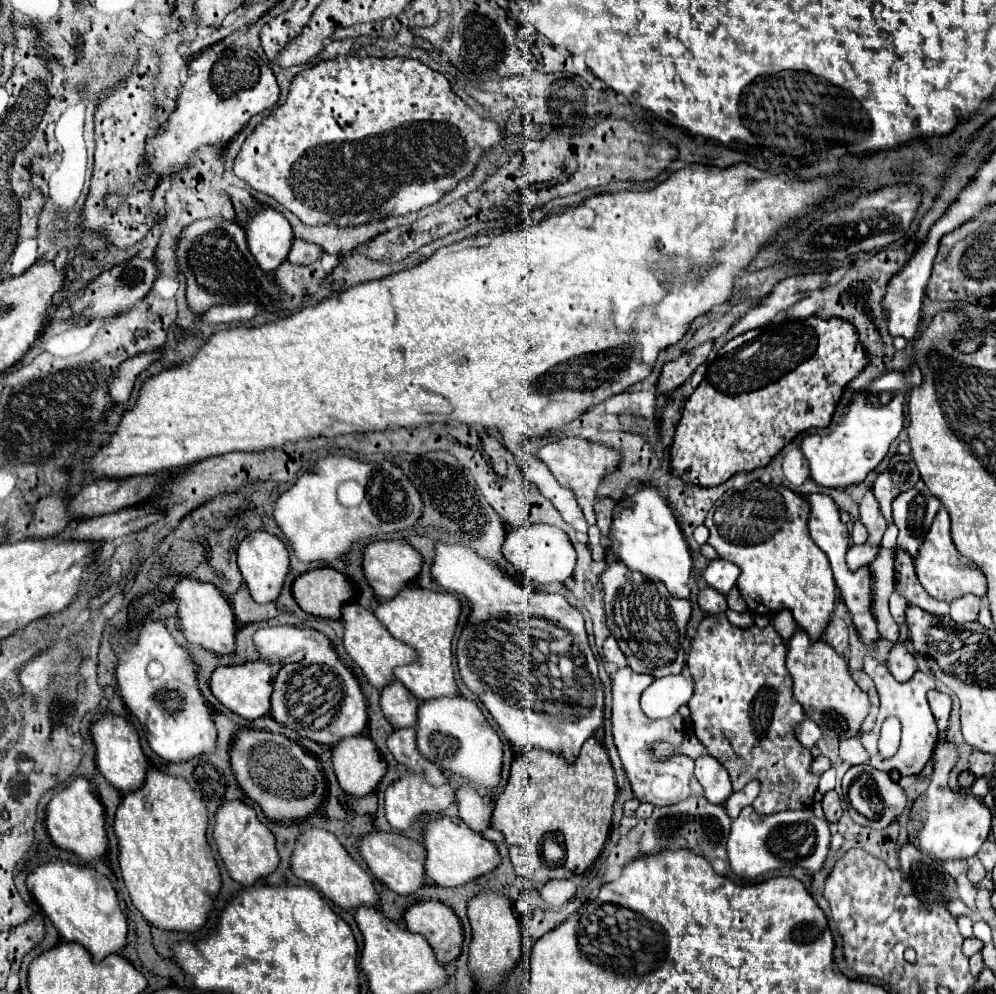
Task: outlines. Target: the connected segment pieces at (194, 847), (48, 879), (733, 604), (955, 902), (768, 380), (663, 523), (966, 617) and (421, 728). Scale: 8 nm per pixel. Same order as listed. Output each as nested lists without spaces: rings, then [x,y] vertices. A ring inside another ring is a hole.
[[[150,768],[146,774],[146,782],[132,794],[122,798],[118,806],[114,832],[120,844],[120,870],[130,892],[132,904],[140,910],[144,920],[166,932],[186,932],[192,934],[204,928],[210,912],[212,898],[220,892],[222,880],[212,856],[212,848],[206,838],[208,812],[200,796],[186,784],[182,778],[174,778],[166,772]]]
[[[48,862],[38,866],[26,880],[28,890],[34,894],[44,914],[58,928],[62,940],[82,944],[94,962],[102,962],[110,954],[120,954],[126,948],[128,920],[120,910],[116,890],[96,870],[72,862]]]
[[[732,588],[726,598],[728,598],[728,608],[730,608],[730,610],[734,610],[734,612],[746,612],[746,610],[748,610],[744,598],[742,598],[740,592],[738,592],[738,588]]]
[[[946,899],[948,910],[954,915],[972,915],[972,911],[966,907],[959,899]]]
[[[810,316],[810,318],[786,320],[786,322],[770,324],[770,326],[764,326],[764,328],[756,328],[756,330],[750,330],[750,332],[738,336],[736,340],[724,344],[718,350],[716,358],[706,364],[706,378],[700,382],[700,386],[692,392],[692,396],[684,404],[682,420],[680,420],[678,428],[676,428],[674,444],[672,444],[672,474],[676,478],[680,478],[680,480],[686,480],[686,482],[698,480],[700,486],[706,486],[708,488],[708,486],[718,486],[718,484],[726,482],[736,472],[748,472],[748,470],[756,470],[756,468],[766,466],[802,430],[808,430],[808,428],[826,428],[830,424],[832,414],[834,414],[834,408],[840,402],[840,396],[842,396],[844,388],[864,370],[866,364],[868,364],[868,354],[866,354],[866,348],[862,346],[862,342],[858,338],[856,328],[850,322],[844,322],[840,318],[828,318],[828,320],[824,320],[824,318],[818,318],[818,316]]]
[[[640,486],[634,496],[628,496],[616,504],[610,550],[630,570],[638,570],[648,578],[662,580],[676,598],[690,596],[690,548],[676,522],[676,516],[654,486]]]
[[[966,594],[962,598],[952,600],[950,618],[954,622],[972,622],[978,618],[978,610],[980,610],[980,598],[974,594]]]
[[[462,696],[434,698],[420,704],[418,710],[418,752],[434,762],[440,770],[464,778],[472,786],[494,788],[502,772],[502,742],[496,730],[488,724],[476,702]]]

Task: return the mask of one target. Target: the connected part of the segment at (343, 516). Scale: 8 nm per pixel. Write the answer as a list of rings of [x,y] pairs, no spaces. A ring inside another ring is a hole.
[[[326,454],[314,460],[314,468],[318,468],[318,474],[304,472],[298,476],[294,486],[286,490],[274,506],[274,520],[302,562],[332,564],[344,558],[354,542],[412,528],[422,516],[424,506],[420,506],[418,490],[390,460],[360,462],[346,454]],[[346,480],[356,480],[366,490],[374,490],[374,514],[370,494],[362,500],[360,506],[354,508],[346,508],[338,502],[336,490]]]

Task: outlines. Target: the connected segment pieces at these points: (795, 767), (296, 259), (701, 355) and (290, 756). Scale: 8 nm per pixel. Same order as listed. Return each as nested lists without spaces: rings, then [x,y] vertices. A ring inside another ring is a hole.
[[[726,614],[706,616],[692,640],[692,648],[688,654],[688,670],[694,680],[694,694],[688,700],[690,718],[694,724],[696,738],[704,744],[706,752],[716,758],[730,774],[732,788],[740,790],[750,780],[758,780],[762,784],[760,804],[764,816],[794,810],[794,808],[810,808],[814,804],[814,792],[818,790],[820,774],[810,772],[810,764],[814,762],[808,748],[804,748],[796,736],[792,734],[792,722],[804,718],[804,710],[792,694],[792,678],[786,668],[786,644],[780,634],[768,626],[760,628],[752,626],[742,630],[734,626]]]
[[[294,238],[287,259],[293,264],[309,265],[317,261],[320,256],[322,256],[322,248],[310,242],[304,242],[300,238]]]
[[[706,342],[682,356],[678,356],[676,360],[672,362],[666,362],[662,366],[662,372],[660,372],[660,378],[658,378],[658,384],[656,384],[656,390],[658,394],[670,394],[672,390],[680,388],[690,376],[692,372],[706,362],[708,358],[708,352],[712,350],[712,342]]]
[[[240,730],[234,738],[230,760],[240,788],[270,820],[302,820],[324,804],[326,780],[316,756],[282,734],[266,730]]]

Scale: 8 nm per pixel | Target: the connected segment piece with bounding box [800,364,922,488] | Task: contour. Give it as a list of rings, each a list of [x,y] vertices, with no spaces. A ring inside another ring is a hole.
[[[912,364],[904,372],[886,372],[872,382],[870,390],[856,394],[854,402],[848,408],[848,414],[830,434],[812,434],[802,440],[802,452],[810,464],[812,480],[818,486],[826,488],[848,488],[866,480],[866,476],[884,460],[890,444],[898,438],[904,426],[904,404],[912,388],[922,384],[922,370],[918,364]]]

